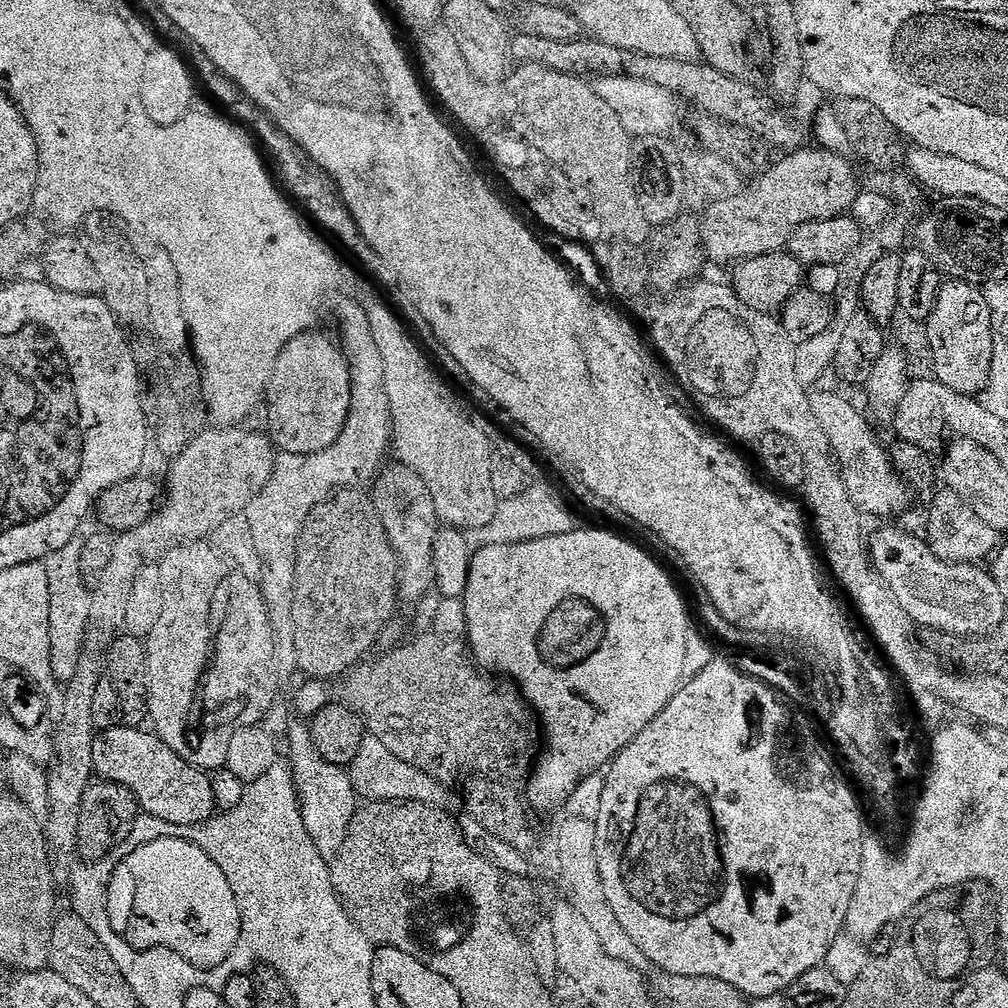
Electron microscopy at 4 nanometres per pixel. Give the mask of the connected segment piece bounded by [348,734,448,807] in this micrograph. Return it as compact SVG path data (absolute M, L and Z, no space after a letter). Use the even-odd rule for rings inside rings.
M371 734L365 735L362 749L348 770L354 790L359 799L371 801L420 801L426 805L445 807L447 787L433 779L420 768L404 763L391 754L382 740Z

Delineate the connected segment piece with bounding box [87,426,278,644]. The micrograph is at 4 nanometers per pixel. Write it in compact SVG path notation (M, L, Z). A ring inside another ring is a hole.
M212 426L198 436L193 435L184 451L169 465L166 474L168 488L166 484L164 501L156 509L156 513L146 522L142 522L142 526L129 532L119 533L114 544L114 554L110 566L107 567L101 581L92 592L92 609L88 619L87 634L87 639L91 643L93 640L96 644L104 642L106 644L108 639L115 637L121 631L126 606L130 606L130 594L134 590L136 576L146 566L146 562L163 557L169 548L176 548L180 544L200 542L211 537L212 532L218 526L222 526L222 522L226 522L226 518L241 515L247 509L248 504L268 484L278 455L275 444L272 443L269 435L265 433L262 435L246 428L248 427L220 428Z

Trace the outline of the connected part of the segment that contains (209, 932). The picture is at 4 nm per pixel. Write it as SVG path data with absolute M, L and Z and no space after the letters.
M166 835L144 843L148 844L130 852L132 868L140 876L140 896L136 896L136 920L132 920L132 940L128 945L141 950L169 948L200 968L223 965L240 937L240 907L232 889L233 881L196 844Z

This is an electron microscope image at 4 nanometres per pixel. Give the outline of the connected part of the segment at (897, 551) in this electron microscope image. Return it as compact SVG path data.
M884 528L870 540L870 559L876 565L888 588L898 598L902 610L921 629L932 628L936 632L953 632L955 636L979 636L997 628L1006 619L1006 601L1002 598L1002 590L994 582L991 571L982 569L975 563L956 564L953 560L943 560L929 546L927 539L911 536L900 528Z

